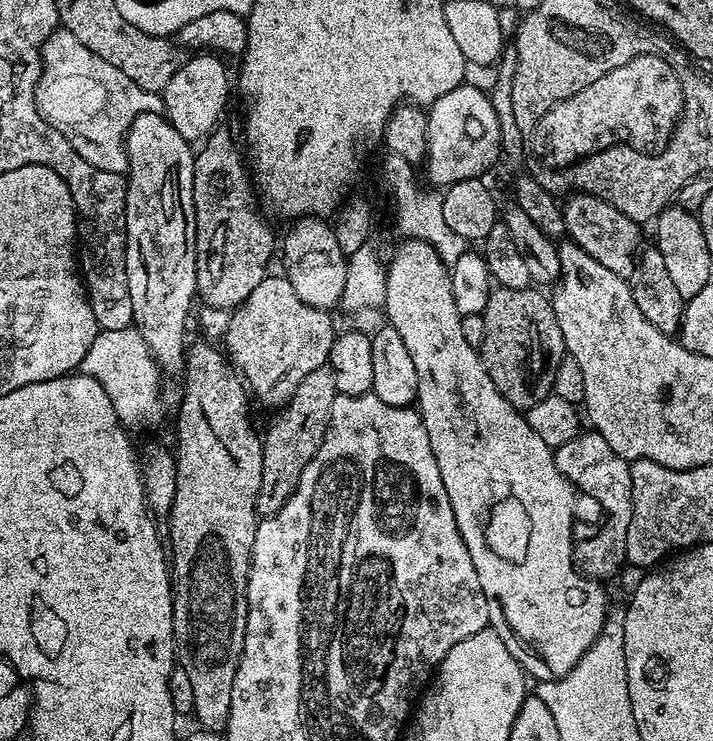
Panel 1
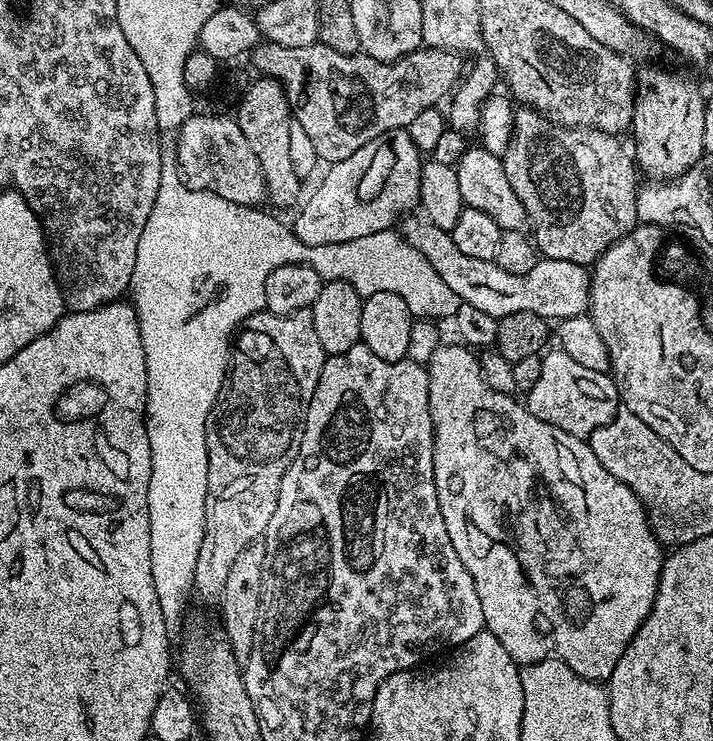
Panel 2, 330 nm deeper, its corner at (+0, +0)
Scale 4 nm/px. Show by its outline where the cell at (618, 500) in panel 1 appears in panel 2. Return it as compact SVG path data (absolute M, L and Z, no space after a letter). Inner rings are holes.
M559 346L545 351L542 356L542 374L538 382L526 393L526 407L534 418L542 422L552 424L558 430L566 430L566 434L574 434L581 438L587 438L592 435L598 426L606 426L616 417L618 409L621 407L620 391L616 389L615 379L608 372L599 372L598 370L589 370L588 367L574 362L570 354L566 354Z

